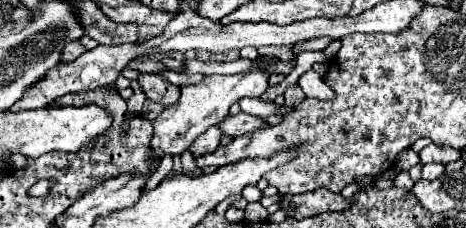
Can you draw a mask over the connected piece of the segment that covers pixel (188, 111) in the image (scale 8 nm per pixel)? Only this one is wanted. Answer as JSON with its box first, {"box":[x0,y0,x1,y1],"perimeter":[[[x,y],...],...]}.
{"box":[151,59,269,159],"perimeter":[[[257,59],[259,67],[249,71],[241,71],[235,75],[207,75],[197,85],[181,87],[181,97],[175,105],[163,109],[163,113],[153,121],[153,139],[151,139],[151,157],[163,159],[165,155],[181,155],[193,139],[205,133],[209,127],[217,125],[221,119],[227,117],[229,107],[243,99],[243,97],[261,97],[269,87],[269,71],[265,69],[267,63]]]}

